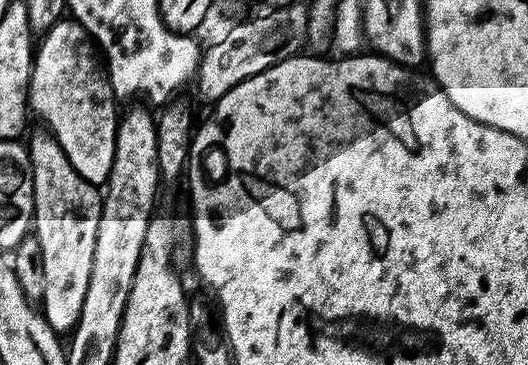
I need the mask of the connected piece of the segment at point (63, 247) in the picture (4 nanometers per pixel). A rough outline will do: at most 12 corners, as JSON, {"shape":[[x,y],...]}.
{"shape":[[52,134],[27,138],[43,313],[77,326],[103,194]]}

